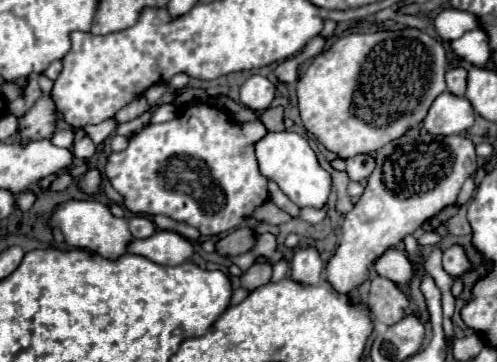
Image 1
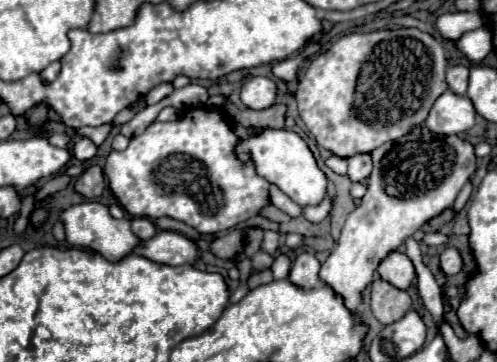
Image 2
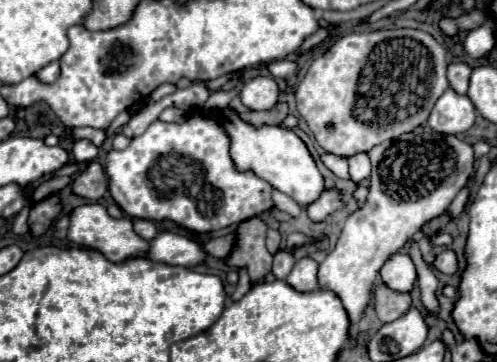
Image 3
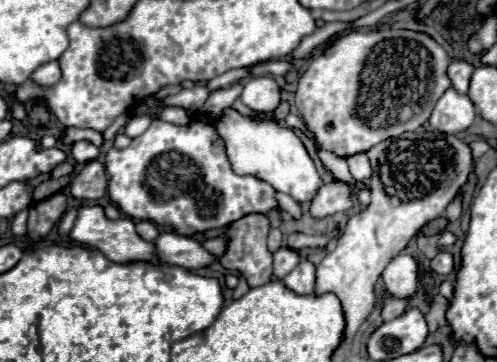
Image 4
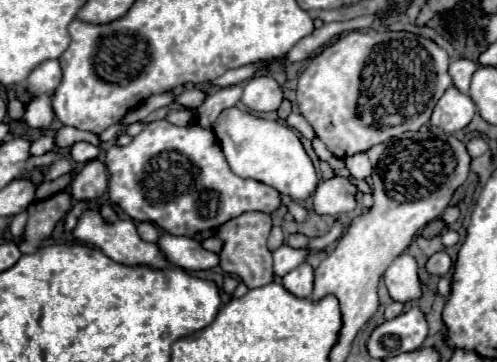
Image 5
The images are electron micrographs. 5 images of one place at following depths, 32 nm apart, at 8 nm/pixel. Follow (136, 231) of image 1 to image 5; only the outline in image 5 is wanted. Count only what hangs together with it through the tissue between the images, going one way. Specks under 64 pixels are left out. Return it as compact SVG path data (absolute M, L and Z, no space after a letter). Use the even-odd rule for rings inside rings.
M140 222L138 224L138 234L146 242L158 242L158 238L160 238L160 230L152 222Z

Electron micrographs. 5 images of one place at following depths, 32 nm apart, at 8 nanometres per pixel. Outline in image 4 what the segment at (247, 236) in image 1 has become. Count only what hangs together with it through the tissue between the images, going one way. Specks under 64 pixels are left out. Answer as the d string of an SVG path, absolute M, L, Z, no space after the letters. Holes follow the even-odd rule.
M210 238L204 242L204 248L214 254L214 256L220 256L224 250L226 250L226 240L224 238Z

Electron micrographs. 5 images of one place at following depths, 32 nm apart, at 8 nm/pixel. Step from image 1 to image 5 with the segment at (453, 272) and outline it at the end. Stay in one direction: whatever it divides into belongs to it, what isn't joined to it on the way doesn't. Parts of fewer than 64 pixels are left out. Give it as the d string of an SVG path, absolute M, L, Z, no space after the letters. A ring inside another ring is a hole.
M436 252L426 262L428 274L434 274L434 276L444 276L450 272L450 268L452 268L452 260L446 252Z

